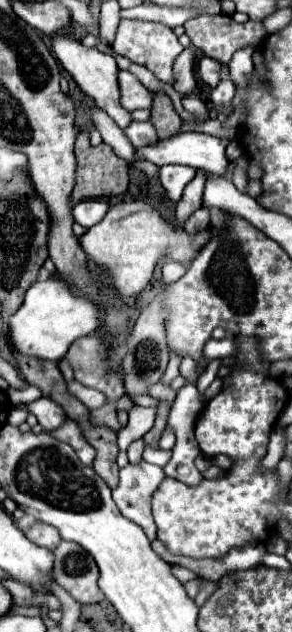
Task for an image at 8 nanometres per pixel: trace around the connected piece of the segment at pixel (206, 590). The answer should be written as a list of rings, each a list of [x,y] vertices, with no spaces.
[[[202,579],[202,586],[195,598],[195,603],[200,608],[204,605],[207,599],[215,592],[216,590],[216,583],[213,581],[207,581]]]

